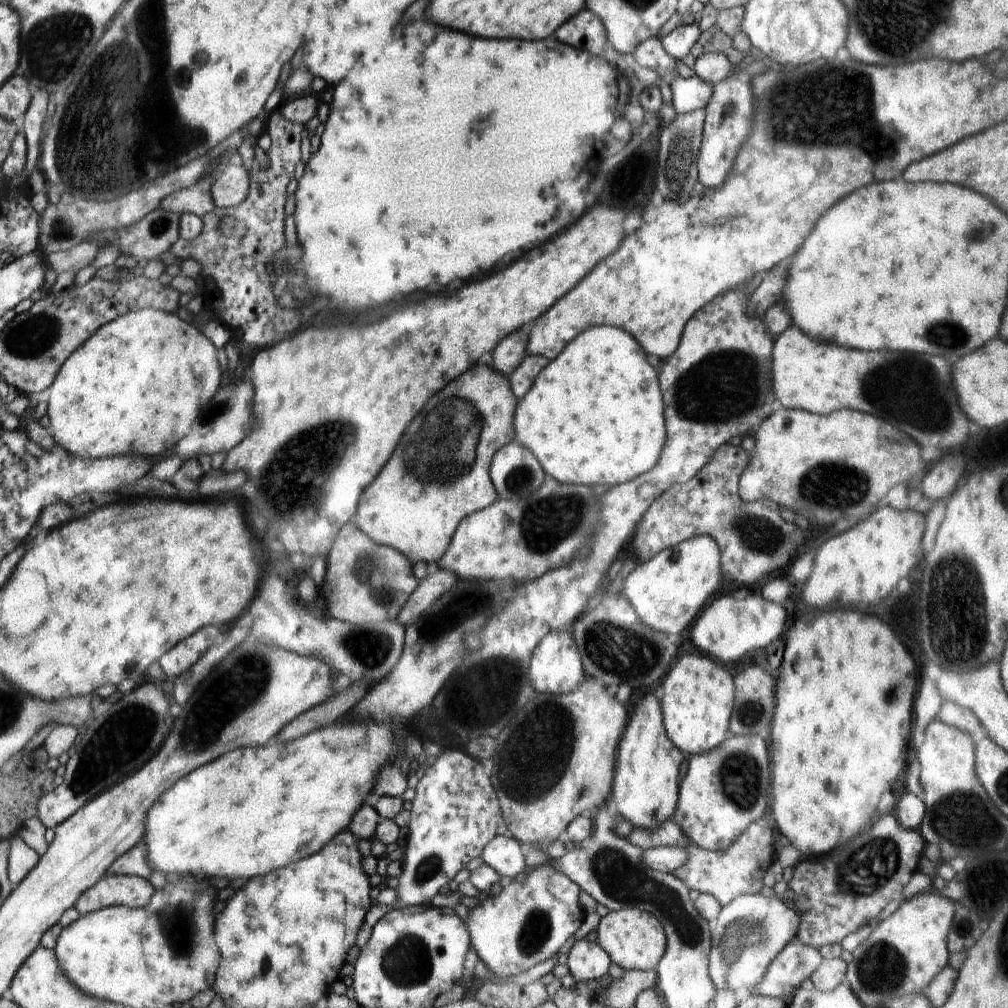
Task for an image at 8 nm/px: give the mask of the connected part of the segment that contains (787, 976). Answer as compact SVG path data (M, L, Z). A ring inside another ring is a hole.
M794 940L788 946L784 946L782 952L772 960L772 964L765 968L762 982L752 992L754 995L788 999L803 980L814 974L822 961L819 950Z

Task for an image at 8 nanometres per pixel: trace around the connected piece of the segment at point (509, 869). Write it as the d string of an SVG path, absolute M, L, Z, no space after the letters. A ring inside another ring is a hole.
M496 835L482 851L482 860L506 881L515 880L520 872L527 872L525 849L514 838Z

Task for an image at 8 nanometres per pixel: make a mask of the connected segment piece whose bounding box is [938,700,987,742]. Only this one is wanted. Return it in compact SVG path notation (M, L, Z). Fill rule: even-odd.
M950 700L943 701L938 712L938 719L952 728L958 728L970 734L975 742L986 736L986 728L982 726L978 716L968 708Z

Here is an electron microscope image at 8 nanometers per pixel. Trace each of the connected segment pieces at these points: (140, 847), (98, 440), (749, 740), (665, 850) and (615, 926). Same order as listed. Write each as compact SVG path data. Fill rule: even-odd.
M144 839L137 842L128 852L118 856L106 870L106 875L130 875L148 879L152 868L146 860L146 846Z
M145 308L123 314L118 319L111 320L104 327L100 327L86 343L64 361L60 367L54 382L48 387L48 411L50 420L50 432L53 439L62 448L78 458L101 459L113 456L126 456L138 454L138 456L160 456L166 450L174 448L190 430L193 430L194 418L201 414L203 408L212 400L212 396L220 388L222 372L218 363L217 348L201 332L196 324L180 319L177 313L167 313L159 310Z
M728 732L722 744L718 744L710 752L688 756L688 770L679 786L678 804L673 817L680 826L684 839L688 838L696 846L706 850L724 850L748 828L749 824L766 822L766 818L760 818L770 802L770 762L764 738L766 736L736 736Z
M683 843L671 847L658 846L642 851L642 861L652 870L672 874L680 866L684 866L688 860L688 852Z
M622 909L609 911L597 926L598 943L610 956L614 964L629 970L654 970L666 950L666 933L662 922L648 911Z

